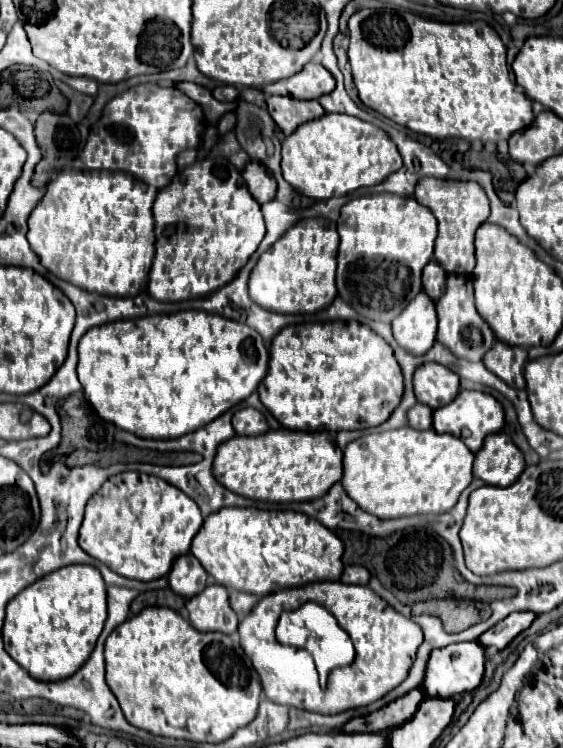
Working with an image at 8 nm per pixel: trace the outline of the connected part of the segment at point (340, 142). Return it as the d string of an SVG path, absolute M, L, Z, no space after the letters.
M324 114L304 122L282 142L282 174L300 194L326 200L358 188L376 186L402 168L402 158L390 136L378 126L348 114Z

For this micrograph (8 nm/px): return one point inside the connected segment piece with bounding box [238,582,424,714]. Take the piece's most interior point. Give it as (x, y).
(386, 643)

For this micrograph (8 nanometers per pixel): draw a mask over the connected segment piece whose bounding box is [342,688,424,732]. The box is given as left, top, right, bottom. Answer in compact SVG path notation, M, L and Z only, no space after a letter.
M414 688L412 692L408 692L406 696L386 704L384 708L360 716L360 718L352 718L348 724L344 724L342 730L346 732L388 732L390 728L400 728L406 720L410 720L414 716L414 712L418 710L418 704L424 700L424 692L422 688Z

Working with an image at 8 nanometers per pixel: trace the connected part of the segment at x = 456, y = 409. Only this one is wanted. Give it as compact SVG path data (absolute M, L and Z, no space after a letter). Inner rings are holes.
M460 390L458 396L450 404L434 410L434 414L432 414L432 428L438 434L452 434L456 438L462 438L464 444L472 452L476 452L482 446L482 442L488 434L500 432L502 426L504 426L504 412L502 412L502 406L498 404L498 400L492 398L490 394L474 392L474 390Z

